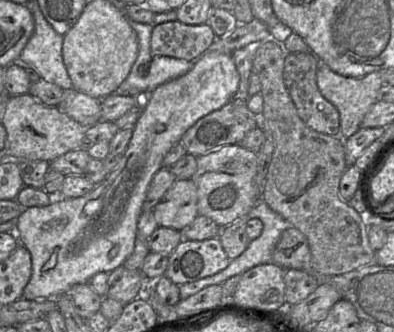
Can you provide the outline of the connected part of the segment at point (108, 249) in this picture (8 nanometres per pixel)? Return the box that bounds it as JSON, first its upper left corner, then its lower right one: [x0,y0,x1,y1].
[16,50,240,300]

